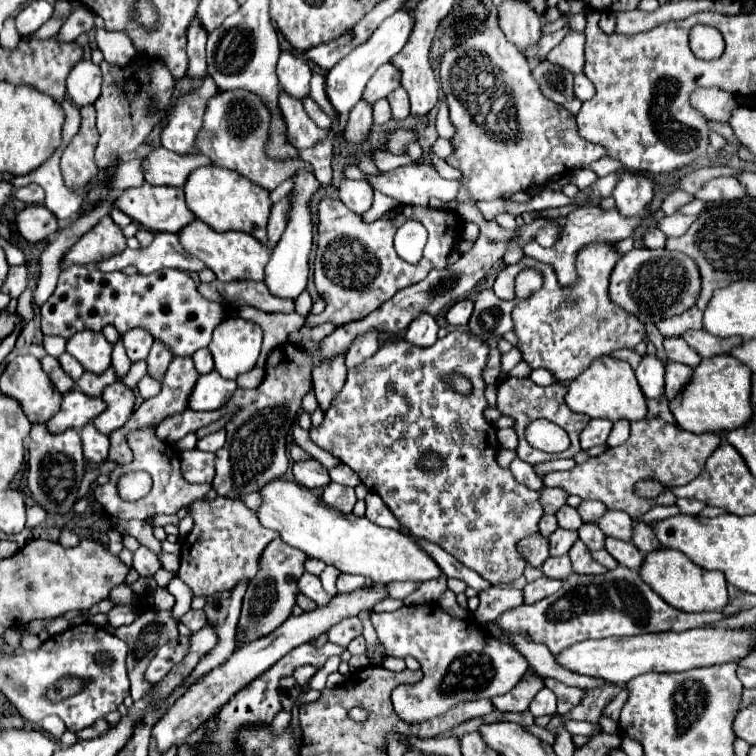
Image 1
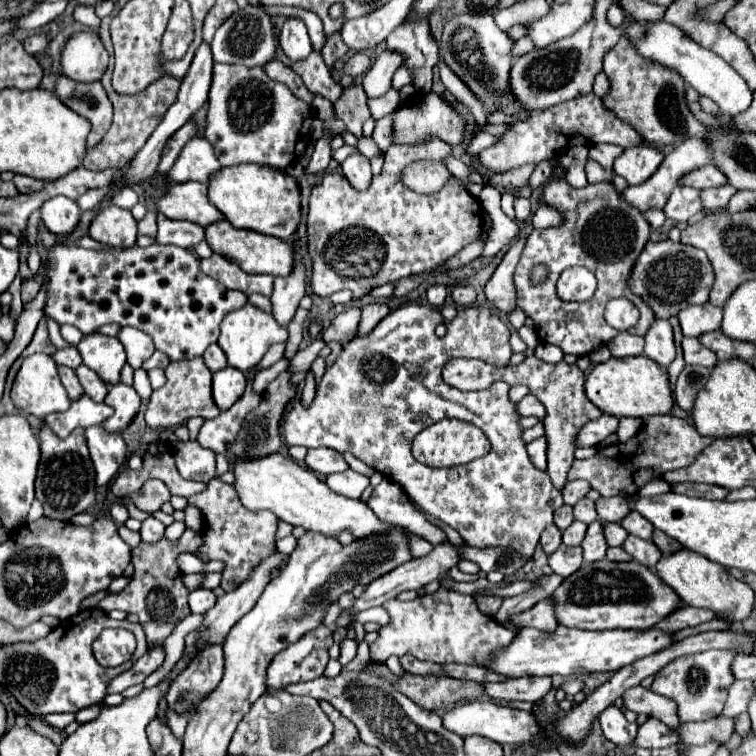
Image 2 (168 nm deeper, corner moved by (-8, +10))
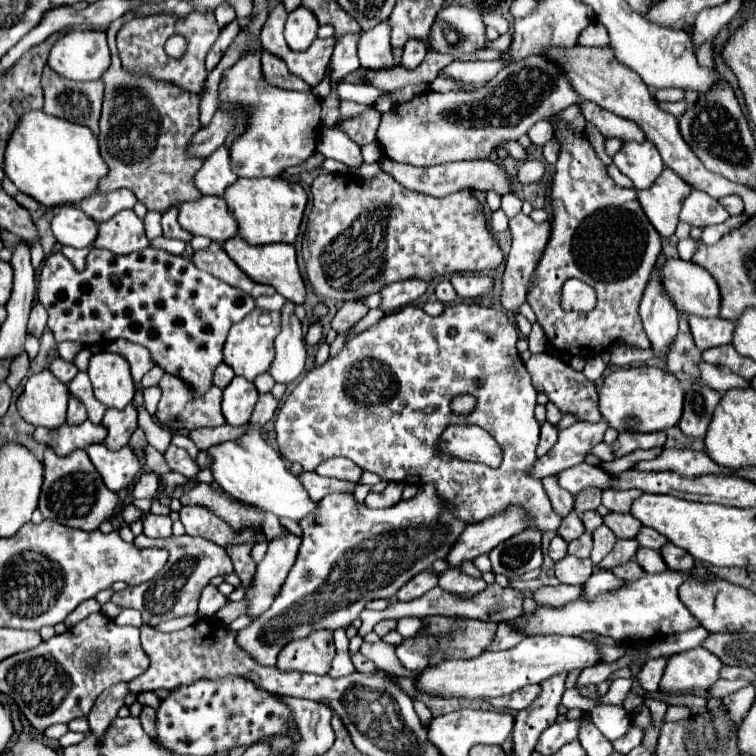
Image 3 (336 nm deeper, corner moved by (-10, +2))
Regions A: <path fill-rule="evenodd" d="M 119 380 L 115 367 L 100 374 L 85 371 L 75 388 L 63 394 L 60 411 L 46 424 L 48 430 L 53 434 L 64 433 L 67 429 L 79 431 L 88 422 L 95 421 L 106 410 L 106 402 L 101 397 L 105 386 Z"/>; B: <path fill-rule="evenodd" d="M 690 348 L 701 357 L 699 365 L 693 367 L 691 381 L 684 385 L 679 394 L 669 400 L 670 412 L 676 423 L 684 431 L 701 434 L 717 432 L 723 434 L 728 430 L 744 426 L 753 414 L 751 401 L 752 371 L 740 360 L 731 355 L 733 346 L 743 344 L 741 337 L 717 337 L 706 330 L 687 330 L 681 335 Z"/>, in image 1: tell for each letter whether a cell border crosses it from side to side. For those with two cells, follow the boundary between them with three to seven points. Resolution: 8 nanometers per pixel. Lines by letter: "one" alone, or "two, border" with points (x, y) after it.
A: two, border (75, 386), (89, 396), (100, 397)
B: two, border (730, 353), (717, 353), (714, 356), (701, 357)

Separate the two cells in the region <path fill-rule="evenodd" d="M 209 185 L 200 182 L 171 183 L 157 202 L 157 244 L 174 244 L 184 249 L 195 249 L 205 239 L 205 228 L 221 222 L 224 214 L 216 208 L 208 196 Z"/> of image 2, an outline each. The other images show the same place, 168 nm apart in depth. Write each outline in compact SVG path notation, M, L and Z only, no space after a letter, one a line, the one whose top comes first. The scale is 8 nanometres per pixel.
M200 182L171 183L157 202L157 212L170 220L195 222L207 228L225 219L224 214L210 203L208 191L209 185Z
M157 212L157 244L174 244L184 249L195 249L205 239L205 228L195 222L170 220Z

